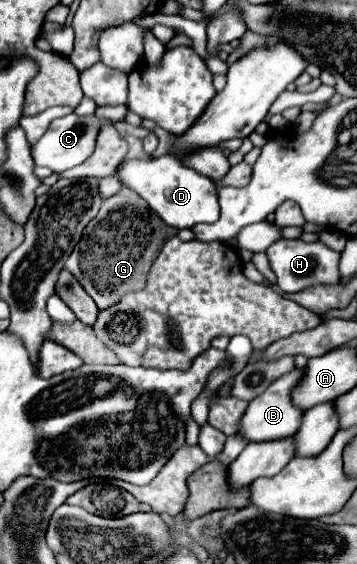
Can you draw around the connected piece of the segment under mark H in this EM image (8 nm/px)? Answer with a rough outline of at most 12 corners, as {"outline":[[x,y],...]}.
{"outline":[[276,240],[266,256],[282,292],[338,284],[340,254]]}

